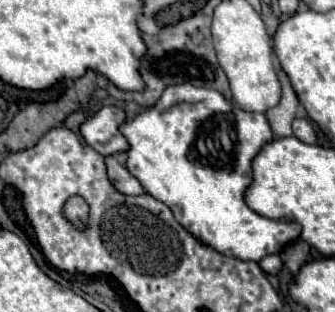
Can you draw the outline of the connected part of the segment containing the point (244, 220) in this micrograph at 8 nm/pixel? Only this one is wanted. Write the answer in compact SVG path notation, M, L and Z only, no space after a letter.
M178 84L168 86L156 106L140 112L132 122L124 122L120 132L130 144L126 168L138 178L144 190L156 200L164 202L174 212L174 218L202 244L222 252L224 256L260 262L268 254L280 254L284 244L300 236L300 224L264 218L250 210L244 202L246 188L252 180L252 160L266 144L270 144L270 140L274 140L272 128L264 114L240 110L238 106L226 102L224 96L212 88Z

